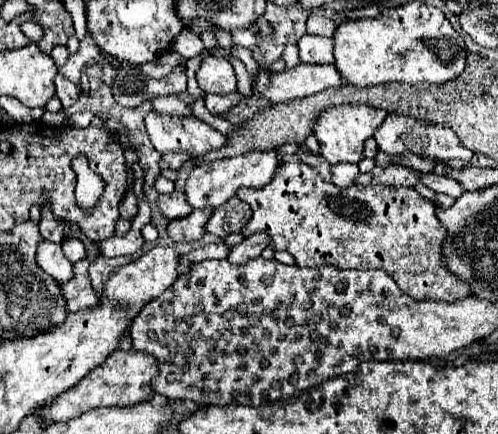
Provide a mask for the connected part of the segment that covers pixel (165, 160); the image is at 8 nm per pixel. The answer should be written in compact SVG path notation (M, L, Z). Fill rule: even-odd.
M174 152L174 154L166 154L160 158L160 166L162 168L172 168L172 170L178 170L182 166L182 162L190 160L190 156L182 154L182 152Z

